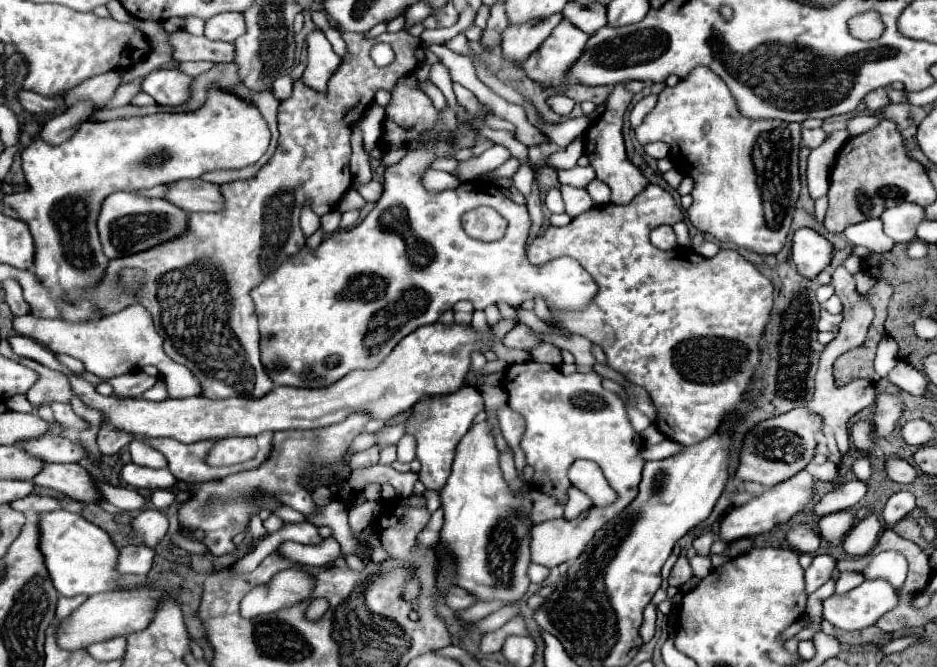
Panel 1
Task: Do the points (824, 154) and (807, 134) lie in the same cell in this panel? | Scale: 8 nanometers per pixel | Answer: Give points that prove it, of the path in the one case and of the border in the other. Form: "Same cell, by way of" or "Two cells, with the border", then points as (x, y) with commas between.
Two cells, with the border (811, 150), (817, 149), (818, 147), (820, 147), (820, 145), (823, 145), (827, 140), (829, 140), (830, 131)

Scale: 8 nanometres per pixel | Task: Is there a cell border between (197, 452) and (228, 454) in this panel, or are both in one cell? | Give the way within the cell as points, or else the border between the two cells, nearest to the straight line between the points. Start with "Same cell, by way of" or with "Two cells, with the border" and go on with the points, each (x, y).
Two cells, with the border (218, 441), (208, 455), (208, 465), (218, 467), (230, 466), (249, 461), (256, 456), (257, 439), (255, 436)

